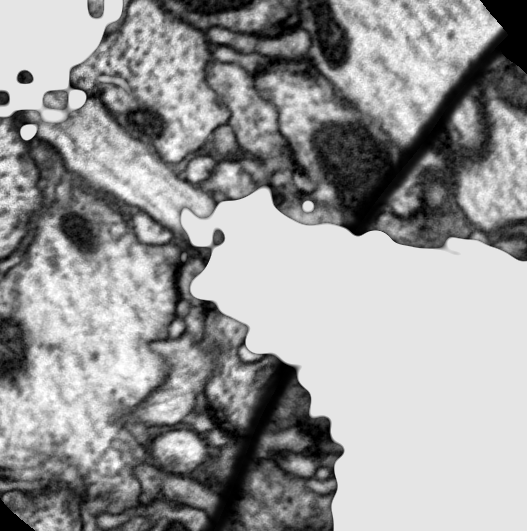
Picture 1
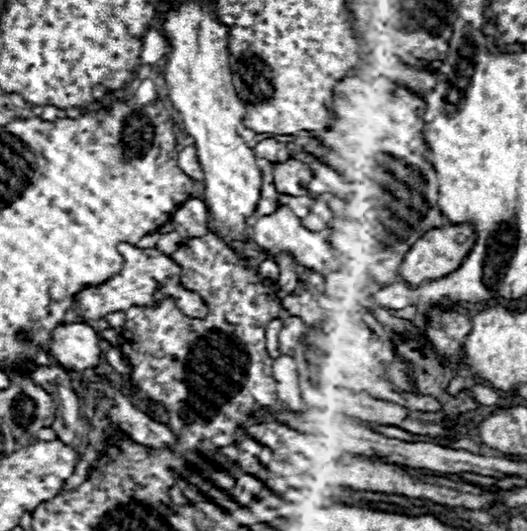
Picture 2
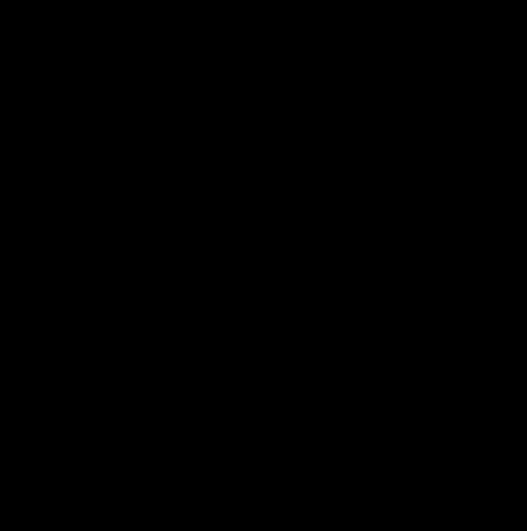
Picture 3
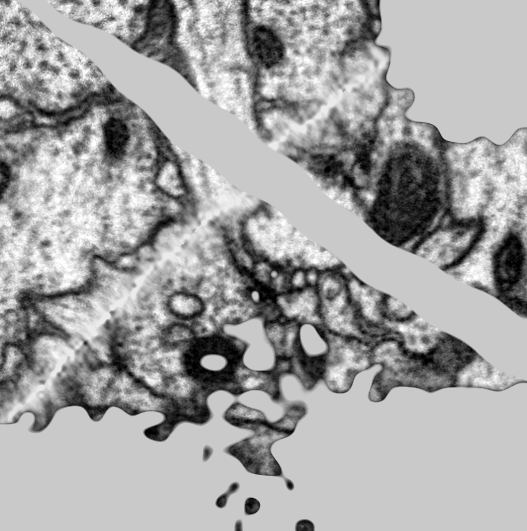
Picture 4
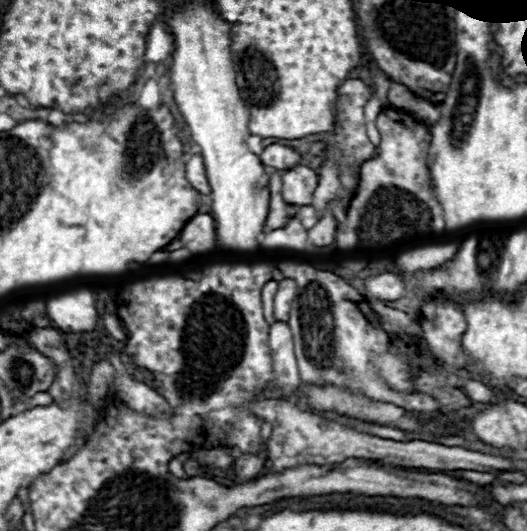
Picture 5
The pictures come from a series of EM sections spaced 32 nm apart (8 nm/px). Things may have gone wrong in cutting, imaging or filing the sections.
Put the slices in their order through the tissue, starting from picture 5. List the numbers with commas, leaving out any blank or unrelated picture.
5, 2, 1, 4

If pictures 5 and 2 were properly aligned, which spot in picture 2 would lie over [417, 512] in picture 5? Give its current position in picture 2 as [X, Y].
[421, 510]

